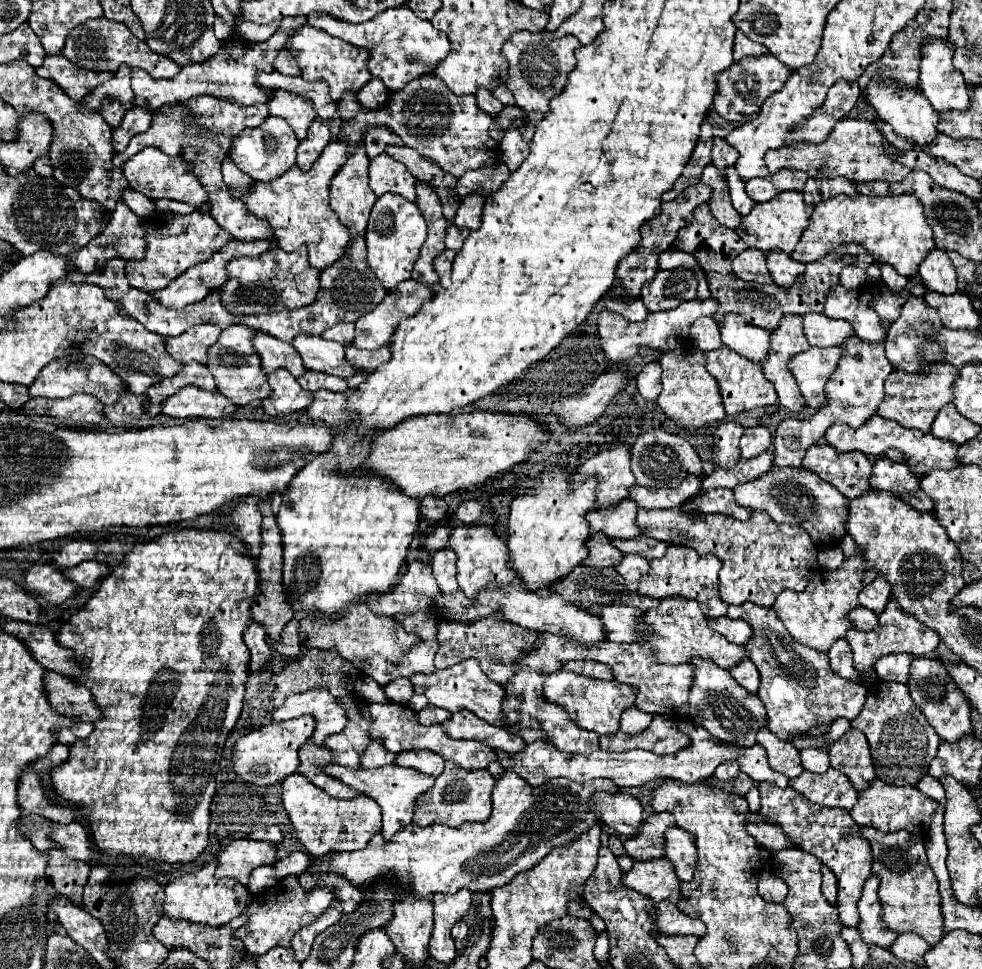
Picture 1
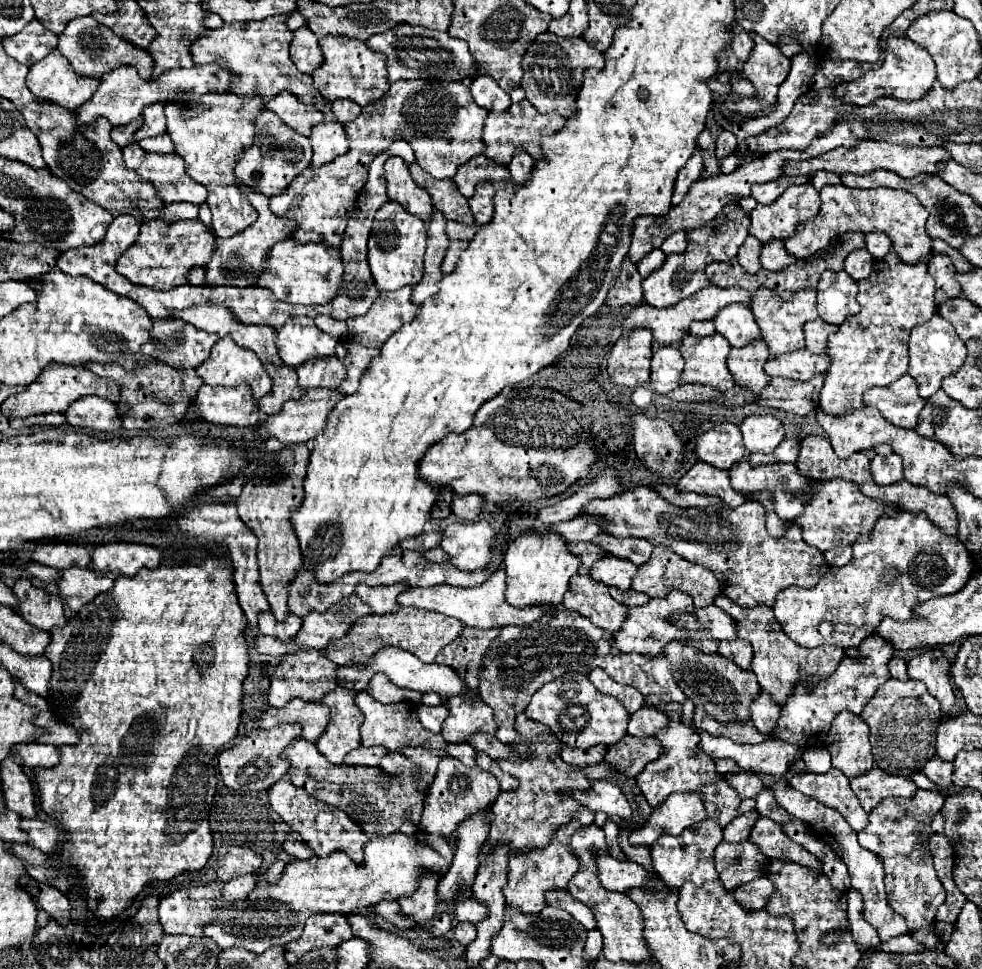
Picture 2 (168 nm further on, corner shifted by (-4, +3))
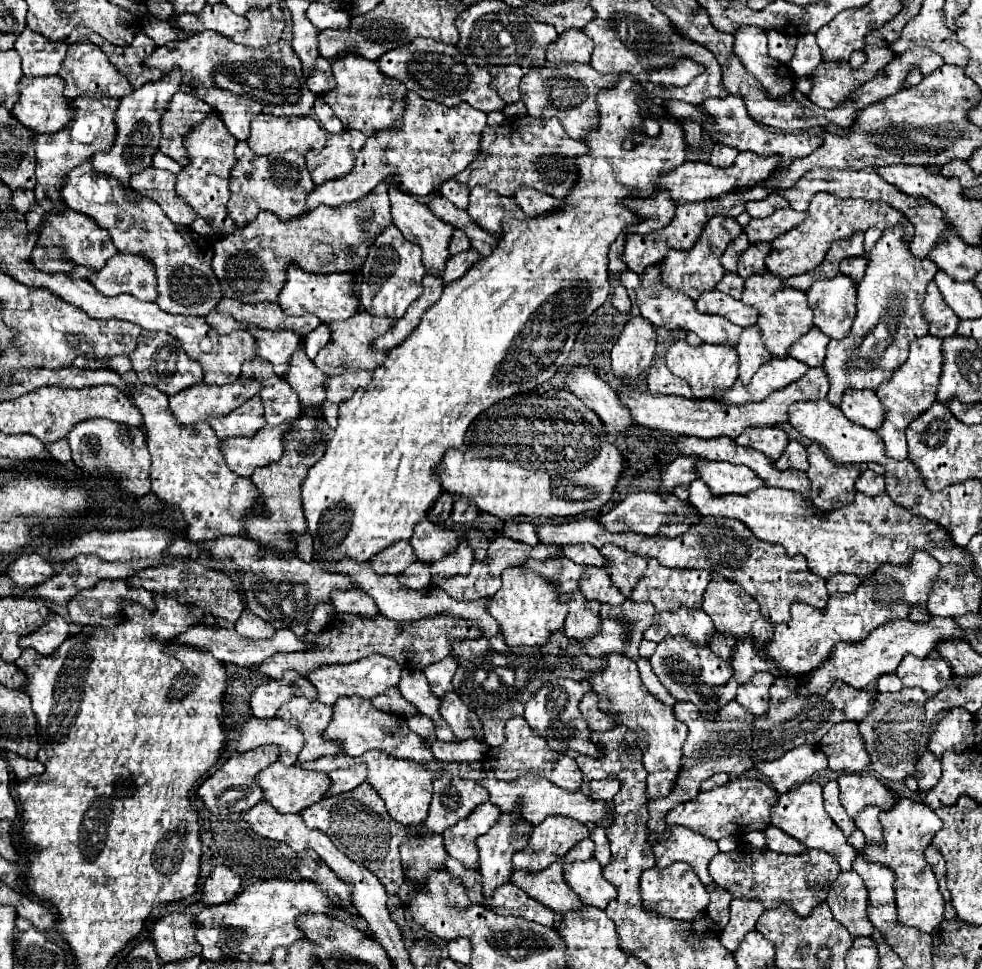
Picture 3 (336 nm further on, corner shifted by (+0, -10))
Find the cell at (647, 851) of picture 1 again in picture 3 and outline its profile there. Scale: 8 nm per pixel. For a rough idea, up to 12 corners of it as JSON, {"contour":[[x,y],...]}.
{"contour":[[740,776],[666,816],[710,840],[770,826],[778,794]]}

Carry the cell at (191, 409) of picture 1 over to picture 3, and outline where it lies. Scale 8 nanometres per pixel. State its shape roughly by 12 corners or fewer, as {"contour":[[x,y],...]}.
{"contour":[[260,396],[230,414],[209,417],[219,440],[254,436],[262,426]]}

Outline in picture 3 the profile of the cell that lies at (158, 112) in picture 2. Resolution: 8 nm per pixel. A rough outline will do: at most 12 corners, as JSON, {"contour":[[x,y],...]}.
{"contour":[[182,90],[160,122],[160,152],[186,166],[182,134],[212,108]]}

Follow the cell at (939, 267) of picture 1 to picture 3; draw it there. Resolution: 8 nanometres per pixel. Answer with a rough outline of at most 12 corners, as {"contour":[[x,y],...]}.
{"contour":[[934,282],[922,304],[930,334],[946,338],[960,318]]}

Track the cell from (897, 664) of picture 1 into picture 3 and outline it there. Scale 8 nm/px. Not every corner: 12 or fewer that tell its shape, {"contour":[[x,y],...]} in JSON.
{"contour":[[896,674],[880,676],[878,692],[900,692],[904,686]]}

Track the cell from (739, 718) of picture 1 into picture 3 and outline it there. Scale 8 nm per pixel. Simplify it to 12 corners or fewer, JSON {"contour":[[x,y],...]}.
{"contour":[[666,638],[650,656],[660,684],[706,720],[734,670],[688,638]]}

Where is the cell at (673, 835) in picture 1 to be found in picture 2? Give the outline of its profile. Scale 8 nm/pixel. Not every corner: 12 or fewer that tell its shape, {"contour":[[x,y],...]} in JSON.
{"contour":[[718,821],[662,835],[652,867],[662,883],[716,881]]}

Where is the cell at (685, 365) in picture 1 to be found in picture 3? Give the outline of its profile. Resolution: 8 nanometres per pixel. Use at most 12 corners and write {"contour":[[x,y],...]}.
{"contour":[[676,340],[666,366],[696,398],[724,394],[738,378],[732,346]]}

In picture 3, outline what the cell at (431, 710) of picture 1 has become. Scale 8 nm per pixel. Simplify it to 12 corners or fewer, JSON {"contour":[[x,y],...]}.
{"contour":[[424,714],[408,718],[408,726],[424,740],[434,740],[434,724]]}

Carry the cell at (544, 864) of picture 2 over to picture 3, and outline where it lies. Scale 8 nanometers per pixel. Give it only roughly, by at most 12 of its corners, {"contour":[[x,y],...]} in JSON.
{"contour":[[550,816],[514,854],[514,870],[538,874],[588,834],[582,822]]}

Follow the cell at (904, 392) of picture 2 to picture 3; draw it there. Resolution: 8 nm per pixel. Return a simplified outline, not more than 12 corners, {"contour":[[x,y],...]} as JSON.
{"contour":[[848,390],[840,410],[878,430],[888,412],[872,390]]}

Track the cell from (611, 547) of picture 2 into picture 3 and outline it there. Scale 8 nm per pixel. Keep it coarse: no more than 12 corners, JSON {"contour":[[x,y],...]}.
{"contour":[[590,544],[562,546],[562,556],[586,564],[604,566],[604,556]]}

